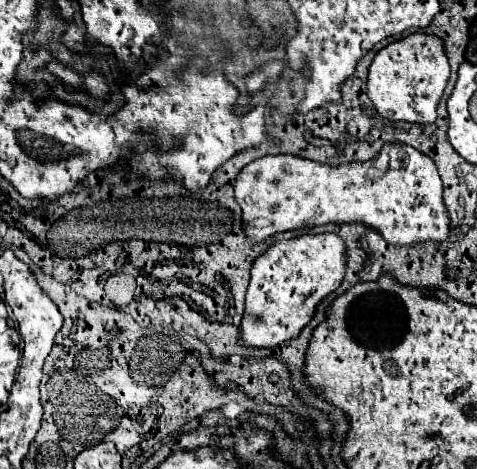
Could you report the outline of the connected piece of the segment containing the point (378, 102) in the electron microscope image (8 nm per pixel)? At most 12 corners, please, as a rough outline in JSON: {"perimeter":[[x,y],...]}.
{"perimeter":[[442,38],[382,48],[368,98],[388,120],[430,124],[450,78]]}

